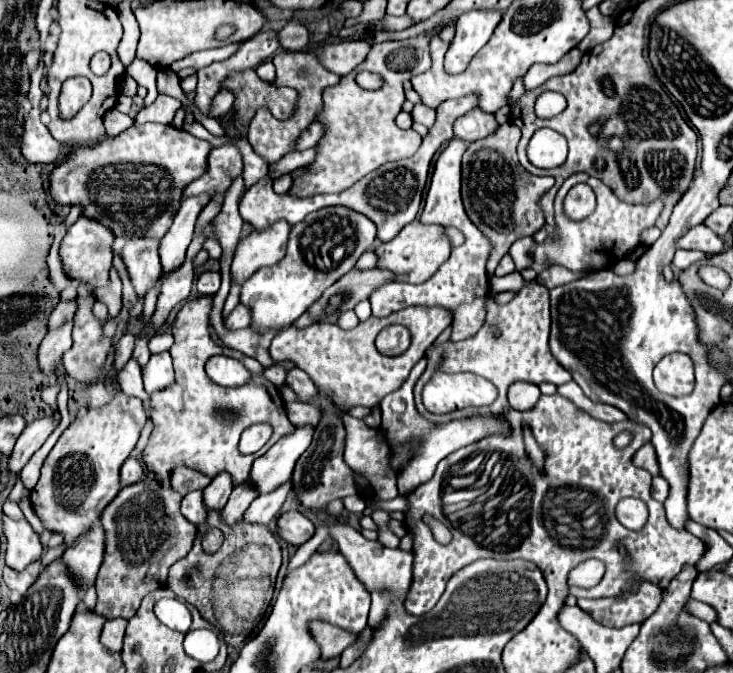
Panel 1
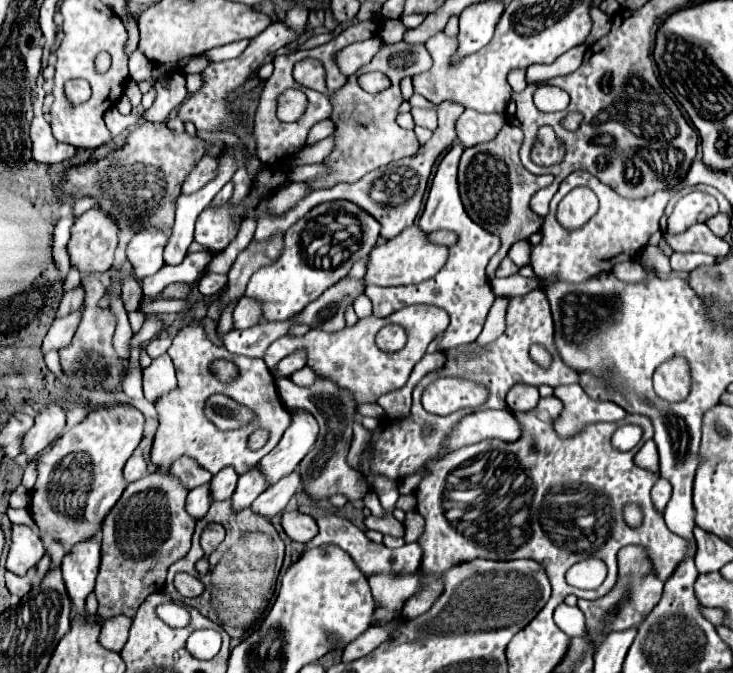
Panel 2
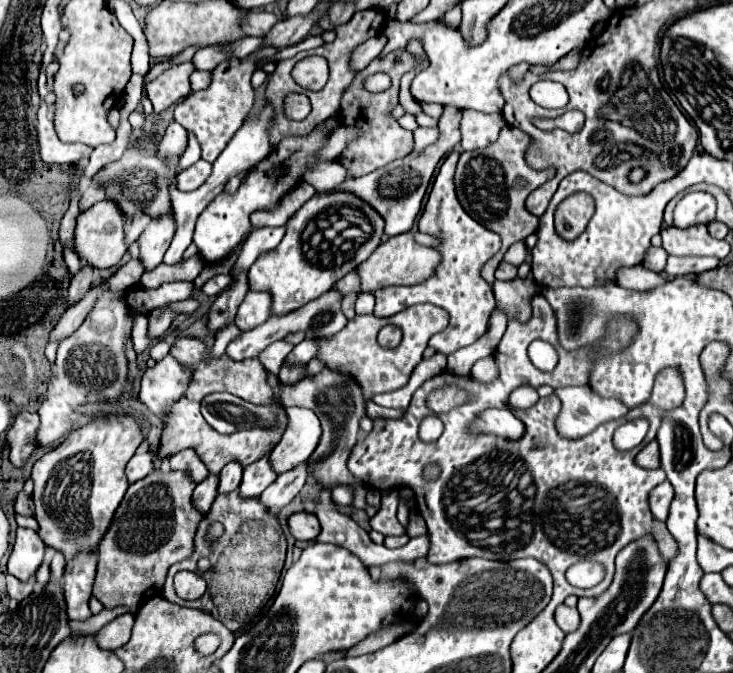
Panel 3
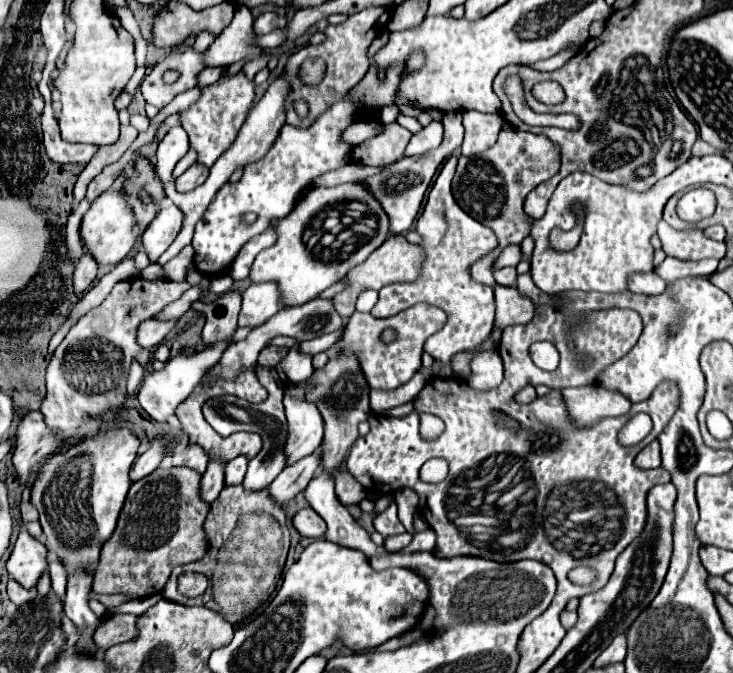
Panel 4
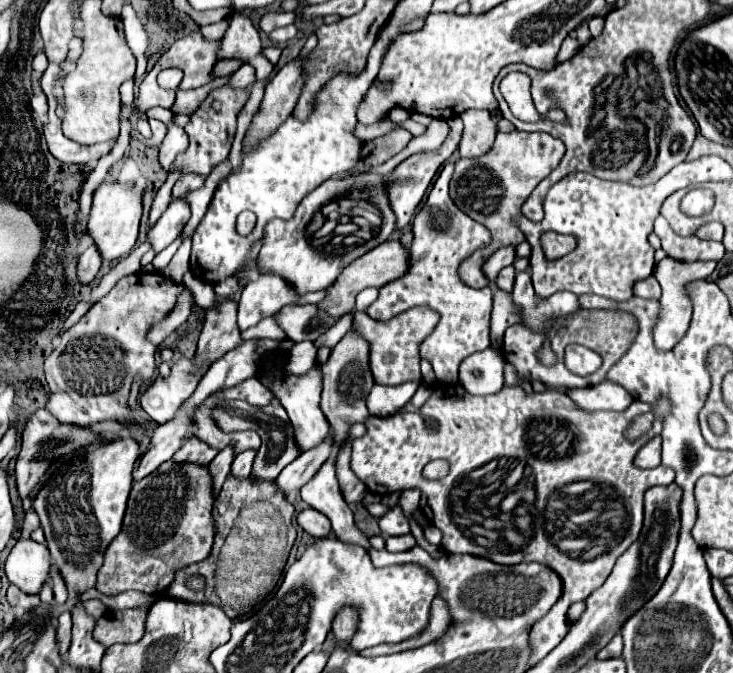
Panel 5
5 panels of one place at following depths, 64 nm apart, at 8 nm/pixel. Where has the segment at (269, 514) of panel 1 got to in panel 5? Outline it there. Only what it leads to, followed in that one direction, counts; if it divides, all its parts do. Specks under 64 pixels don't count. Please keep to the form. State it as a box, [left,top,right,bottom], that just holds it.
[274,438,332,496]

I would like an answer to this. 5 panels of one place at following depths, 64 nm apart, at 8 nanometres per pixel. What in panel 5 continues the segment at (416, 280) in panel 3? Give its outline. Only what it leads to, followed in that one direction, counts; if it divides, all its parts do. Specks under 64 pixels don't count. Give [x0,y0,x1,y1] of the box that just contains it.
[320,240,408,318]

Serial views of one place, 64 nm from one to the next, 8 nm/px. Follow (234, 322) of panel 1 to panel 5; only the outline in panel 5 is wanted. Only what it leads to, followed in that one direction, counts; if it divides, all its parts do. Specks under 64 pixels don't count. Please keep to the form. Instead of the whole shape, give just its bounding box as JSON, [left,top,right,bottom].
[238,274,326,330]

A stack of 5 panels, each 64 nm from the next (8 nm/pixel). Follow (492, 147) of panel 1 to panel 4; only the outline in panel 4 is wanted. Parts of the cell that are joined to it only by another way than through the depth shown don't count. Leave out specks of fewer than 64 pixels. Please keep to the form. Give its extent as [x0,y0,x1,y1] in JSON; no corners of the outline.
[452,128,560,286]

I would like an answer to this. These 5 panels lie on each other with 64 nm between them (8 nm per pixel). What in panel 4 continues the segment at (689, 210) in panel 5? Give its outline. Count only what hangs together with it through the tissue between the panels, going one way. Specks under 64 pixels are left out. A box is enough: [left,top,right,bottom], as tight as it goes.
[676,196,716,224]

